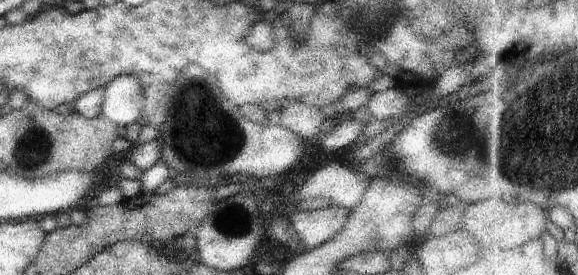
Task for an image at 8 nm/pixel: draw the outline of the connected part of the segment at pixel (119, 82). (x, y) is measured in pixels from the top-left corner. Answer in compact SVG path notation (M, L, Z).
M131 75L116 78L108 84L102 104L102 115L123 131L128 125L143 122L145 93L142 84Z

